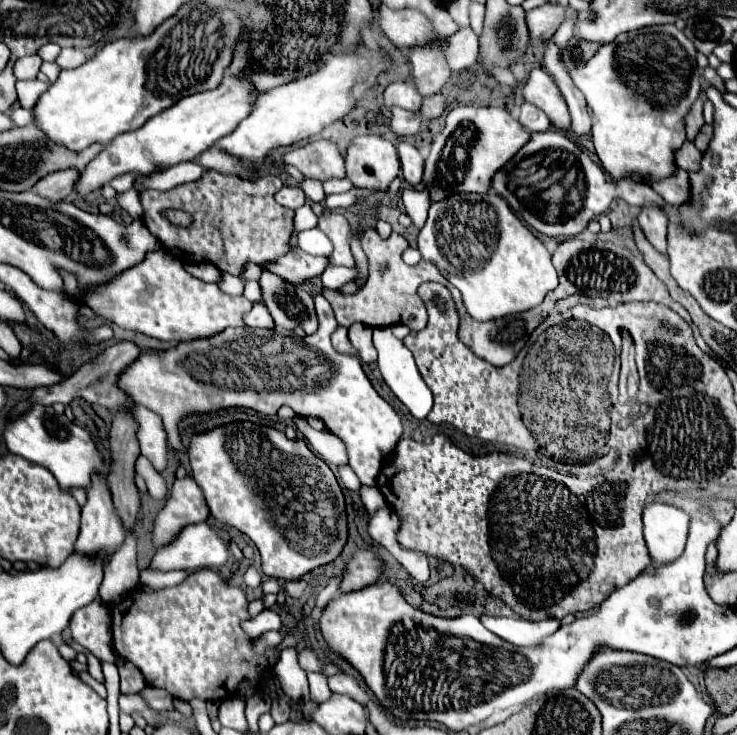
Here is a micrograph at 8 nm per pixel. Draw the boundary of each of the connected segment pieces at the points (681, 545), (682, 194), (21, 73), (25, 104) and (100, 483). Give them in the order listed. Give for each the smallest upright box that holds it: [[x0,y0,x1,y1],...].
[[643,503,689,573],[647,167,689,205],[13,55,41,79],[17,81,47,109],[75,475,125,555]]

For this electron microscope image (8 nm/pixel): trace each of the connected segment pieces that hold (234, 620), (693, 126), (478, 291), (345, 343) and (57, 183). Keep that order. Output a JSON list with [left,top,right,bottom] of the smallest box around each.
[[109,569,279,701],[685,91,705,141],[419,191,559,321],[331,327,355,355],[33,169,81,201]]

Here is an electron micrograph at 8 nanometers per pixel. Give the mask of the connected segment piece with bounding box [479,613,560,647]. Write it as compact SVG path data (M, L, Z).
M483 613L479 619L491 633L499 635L501 639L513 645L521 645L521 647L535 645L539 639L545 639L547 635L557 631L560 626L560 620L553 617L545 621L529 621L529 619L518 616L497 617L497 615Z

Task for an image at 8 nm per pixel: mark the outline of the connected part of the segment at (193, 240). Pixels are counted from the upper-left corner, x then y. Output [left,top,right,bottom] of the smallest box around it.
[141,171,293,275]

